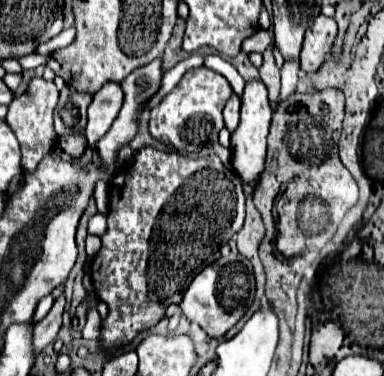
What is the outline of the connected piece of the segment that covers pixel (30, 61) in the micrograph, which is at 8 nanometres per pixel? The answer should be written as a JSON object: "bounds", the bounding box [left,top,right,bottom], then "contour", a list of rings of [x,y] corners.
{"bounds":[20,53,48,69],"contour":[[[34,53],[34,55],[22,57],[22,59],[20,59],[20,65],[22,65],[22,69],[34,69],[34,67],[38,67],[38,65],[46,65],[46,61],[48,61],[48,57]]]}

